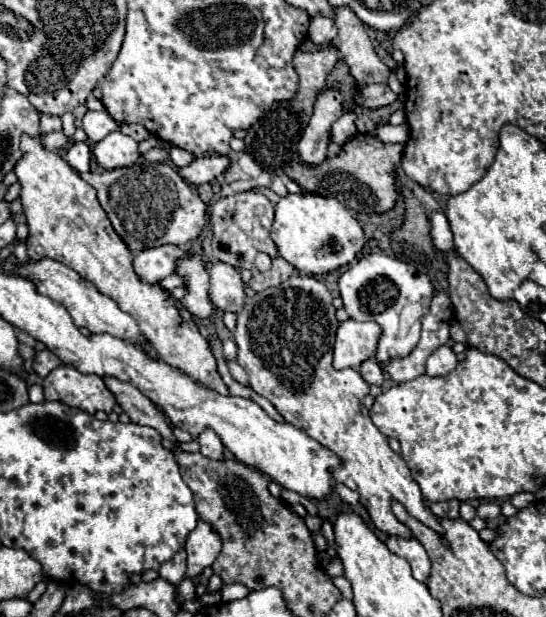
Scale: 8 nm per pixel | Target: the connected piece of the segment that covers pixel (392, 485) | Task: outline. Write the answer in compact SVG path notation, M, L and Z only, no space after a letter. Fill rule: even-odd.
M294 272L278 288L268 288L246 300L234 332L238 364L246 370L250 388L268 398L288 424L304 430L310 438L344 460L342 466L334 470L334 480L360 494L360 504L368 510L380 532L412 538L410 528L392 512L392 500L398 500L410 516L438 534L444 534L440 520L426 506L406 462L388 446L388 438L374 426L368 410L360 406L362 398L368 394L368 384L362 380L360 372L354 368L332 368L332 344L338 328L334 312L336 308L332 306L328 288L312 276ZM306 356L314 358L314 362L308 362ZM292 366L298 368L298 372L302 370L302 374L286 378Z

